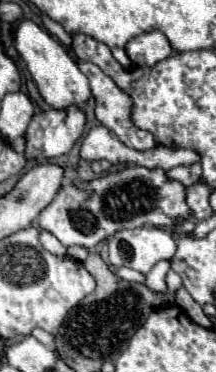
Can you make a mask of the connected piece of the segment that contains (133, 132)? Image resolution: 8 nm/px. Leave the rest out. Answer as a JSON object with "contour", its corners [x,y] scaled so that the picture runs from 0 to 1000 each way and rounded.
{"contour":[[[366,169],[366,185],[403,202],[403,212],[412,212],[412,223],[421,223],[421,250],[431,250],[431,261],[440,261],[440,309],[449,309],[449,320],[458,320],[495,347],[514,347],[579,390],[597,390],[597,395],[616,395],[616,401],[644,401],[644,406],[662,406],[662,401],[708,401],[708,395],[727,390],[718,363],[690,358],[690,352],[671,352],[671,347],[644,347],[644,341],[616,331],[616,320],[606,320],[616,266],[606,266],[569,239],[551,239],[551,228],[542,228],[505,202],[486,202],[449,175],[431,175],[431,169]]]}

